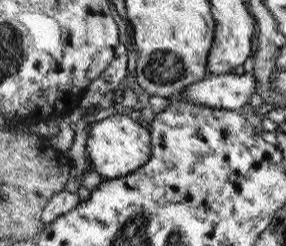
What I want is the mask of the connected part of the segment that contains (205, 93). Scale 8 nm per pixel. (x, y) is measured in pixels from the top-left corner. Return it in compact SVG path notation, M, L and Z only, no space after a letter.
M250 73L206 76L202 81L188 85L178 99L189 100L210 108L222 110L249 109L248 100L257 93L255 76Z

